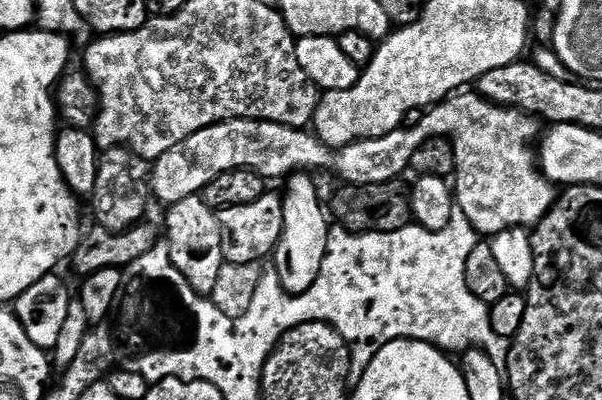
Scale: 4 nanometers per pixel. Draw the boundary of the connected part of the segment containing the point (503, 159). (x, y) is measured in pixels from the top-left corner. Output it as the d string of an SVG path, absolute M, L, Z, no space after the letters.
M461 98L457 103L449 100L444 105L434 105L428 112L420 115L422 118L414 126L406 125L400 130L381 132L376 136L366 136L360 142L352 142L349 146L340 147L334 153L337 154L333 158L334 172L342 178L340 180L342 183L350 186L391 182L400 179L401 173L410 169L414 150L429 138L444 136L452 141L454 148L455 181L457 180L457 184L455 182L456 209L477 229L478 235L492 236L510 226L526 228L536 226L542 216L556 202L558 196L554 183L550 182L539 169L539 158L535 153L534 146L539 138L539 133L537 134L538 119L523 110L495 106L492 102L473 98Z

